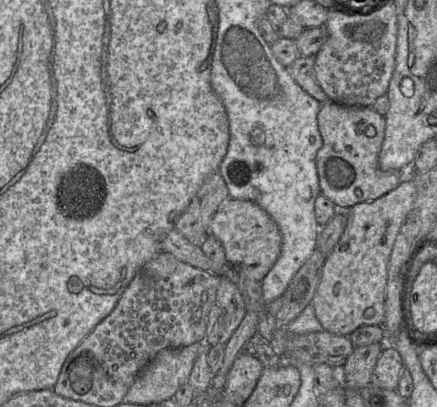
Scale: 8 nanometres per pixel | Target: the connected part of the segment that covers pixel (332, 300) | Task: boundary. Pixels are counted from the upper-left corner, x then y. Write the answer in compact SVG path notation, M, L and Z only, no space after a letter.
M413 179L406 180L397 188L373 200L361 202L349 210L339 210L346 213L345 230L331 253L326 257L322 276L312 305L323 329L335 335L350 336L361 326L382 325L385 321L385 296L388 262L390 254L409 212L417 197L417 188Z

